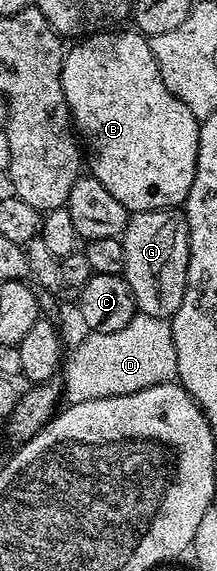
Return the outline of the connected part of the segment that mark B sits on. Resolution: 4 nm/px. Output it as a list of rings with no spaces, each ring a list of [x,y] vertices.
[[[103,30],[94,33],[93,36],[81,37],[77,42],[71,43],[74,44],[71,48],[69,45],[68,51],[62,57],[62,89],[64,90],[64,98],[70,107],[73,127],[84,145],[89,171],[98,179],[100,186],[104,186],[104,190],[108,190],[108,194],[112,194],[112,198],[116,198],[116,202],[125,206],[127,212],[133,214],[135,212],[151,212],[161,208],[178,208],[185,205],[188,190],[192,190],[192,178],[196,174],[196,158],[198,157],[200,121],[195,118],[188,105],[180,102],[180,98],[176,98],[176,94],[172,94],[172,90],[168,90],[168,86],[164,86],[164,78],[160,78],[160,66],[150,49],[150,40],[137,30],[118,31],[122,30]]]

